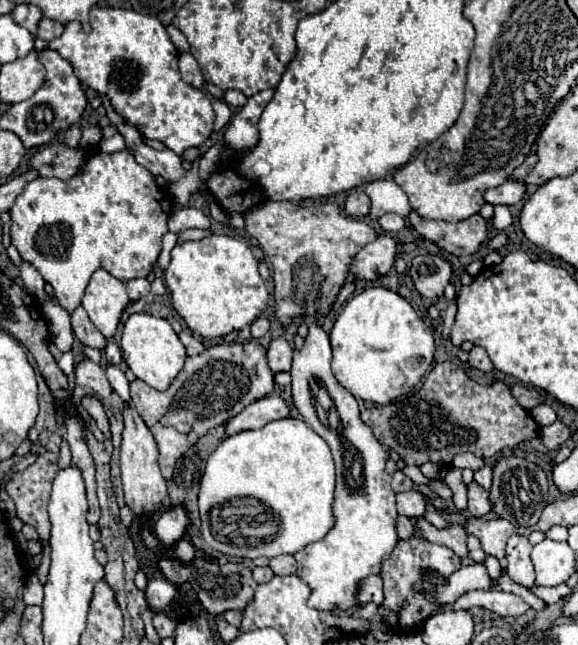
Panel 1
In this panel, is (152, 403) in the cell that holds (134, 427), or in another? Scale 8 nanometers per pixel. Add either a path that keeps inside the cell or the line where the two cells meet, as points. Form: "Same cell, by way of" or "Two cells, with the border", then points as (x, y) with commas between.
Two cells, with the border (131, 401), (135, 404), (135, 409), (137, 409), (143, 421), (147, 424), (149, 431), (153, 434), (155, 441), (157, 441), (159, 448), (158, 459)

